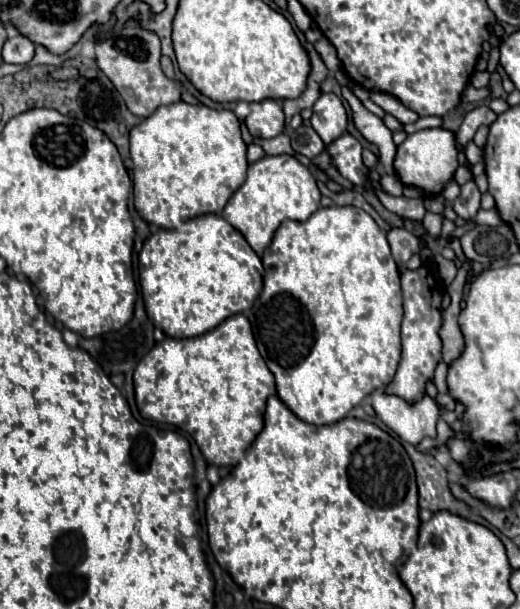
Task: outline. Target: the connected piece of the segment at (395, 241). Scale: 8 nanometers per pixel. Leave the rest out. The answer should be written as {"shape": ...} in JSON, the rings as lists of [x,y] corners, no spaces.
{"shape":[[[392,228],[388,232],[388,242],[392,248],[392,256],[398,264],[406,264],[408,258],[420,250],[420,246],[418,246],[420,240],[404,228]]]}

